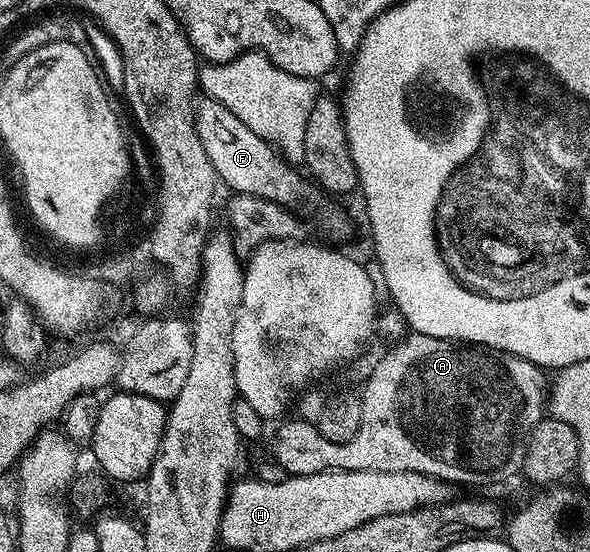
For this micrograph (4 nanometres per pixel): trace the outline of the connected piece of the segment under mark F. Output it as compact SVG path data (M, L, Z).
M202 96L196 102L193 118L203 151L207 151L207 159L211 159L211 167L215 167L217 172L218 182L222 186L230 185L234 194L255 195L294 211L302 211L323 197L322 190L304 172L290 165L268 141L255 135L243 119L235 119L235 115L227 111L221 101Z

